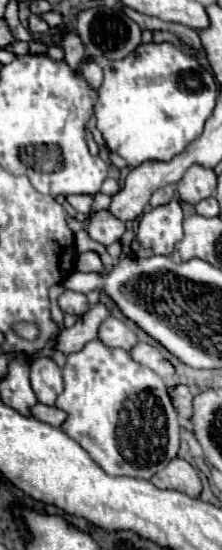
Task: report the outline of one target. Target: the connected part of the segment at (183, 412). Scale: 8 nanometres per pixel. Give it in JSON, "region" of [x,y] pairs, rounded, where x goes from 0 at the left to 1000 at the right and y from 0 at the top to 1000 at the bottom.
{"region":[[[788,702],[788,705],[770,709],[770,720],[779,720],[779,727],[788,727],[788,742],[797,742],[806,756],[815,756],[824,764],[851,764],[860,753],[869,753],[869,724],[878,724],[869,709],[842,705],[842,702]]]}

